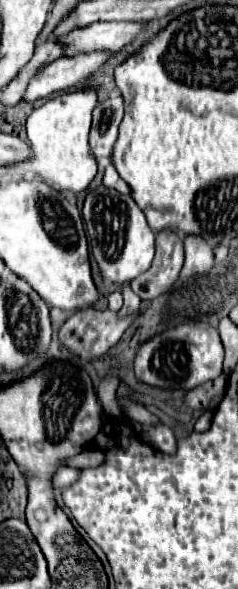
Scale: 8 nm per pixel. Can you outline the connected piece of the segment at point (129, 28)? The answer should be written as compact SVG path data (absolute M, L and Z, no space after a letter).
M104 21L92 23L88 27L78 27L76 31L68 31L68 35L60 35L60 39L56 41L62 41L66 45L64 57L78 55L78 51L120 51L144 29L144 23Z

